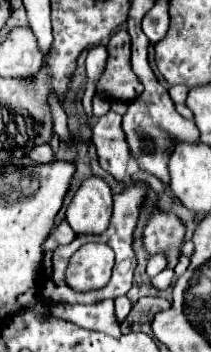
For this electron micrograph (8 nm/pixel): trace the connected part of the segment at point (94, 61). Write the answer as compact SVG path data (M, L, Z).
M100 43L100 45L96 45L96 47L92 47L88 51L88 57L86 57L86 75L88 75L88 81L86 81L86 91L84 91L84 97L82 97L84 113L88 117L92 117L92 97L94 97L94 91L96 91L96 81L104 73L106 59L108 59L108 51L106 51L104 43Z

